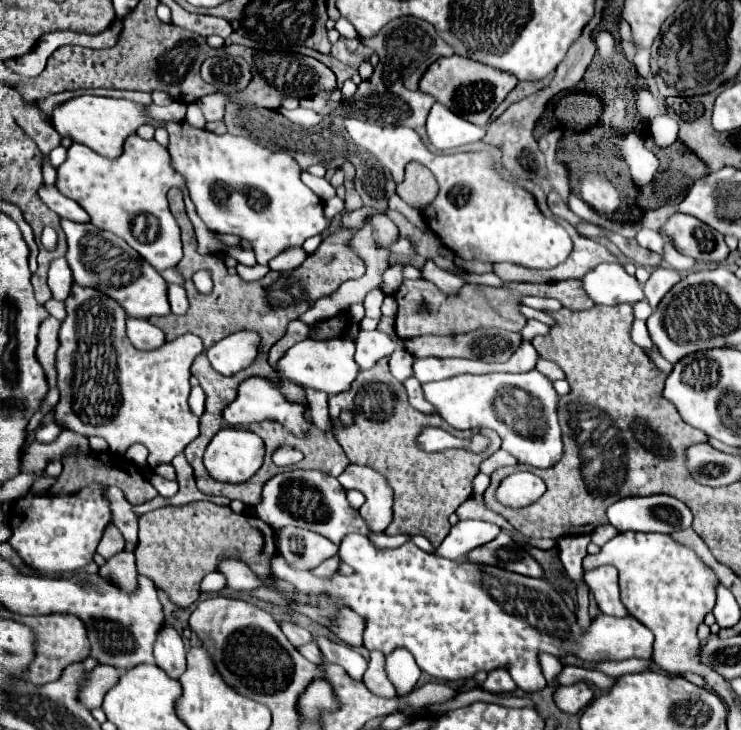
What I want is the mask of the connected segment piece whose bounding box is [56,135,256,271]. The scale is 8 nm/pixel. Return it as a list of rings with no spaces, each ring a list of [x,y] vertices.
[[[132,135],[126,139],[124,153],[118,159],[104,159],[98,153],[94,153],[90,147],[82,143],[72,143],[72,147],[68,149],[68,159],[56,169],[56,173],[58,173],[56,187],[62,195],[74,199],[90,215],[90,221],[96,227],[104,231],[112,231],[114,235],[124,239],[132,249],[144,255],[144,259],[156,271],[174,267],[182,259],[180,227],[172,217],[166,201],[166,193],[170,187],[182,189],[187,214],[196,229],[200,253],[226,255],[242,265],[256,265],[254,251],[242,249],[238,245],[236,247],[224,245],[218,233],[210,231],[204,225],[204,221],[194,211],[194,204],[186,189],[184,177],[178,171],[172,171],[168,149],[156,141],[146,141],[140,139],[138,135]]]

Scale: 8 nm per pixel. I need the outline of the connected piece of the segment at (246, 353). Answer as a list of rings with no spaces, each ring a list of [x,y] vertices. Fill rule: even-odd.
[[[238,331],[208,349],[212,367],[222,375],[234,375],[248,369],[260,347],[260,335],[256,331]]]

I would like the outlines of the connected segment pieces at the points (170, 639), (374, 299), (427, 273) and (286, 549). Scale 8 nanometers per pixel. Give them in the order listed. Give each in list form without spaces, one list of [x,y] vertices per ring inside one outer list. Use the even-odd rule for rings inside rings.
[[[166,621],[164,631],[156,637],[156,647],[154,647],[154,659],[156,665],[172,679],[178,679],[184,673],[186,667],[186,649],[182,643],[182,637],[178,631]]]
[[[374,289],[374,291],[370,291],[370,293],[366,295],[366,299],[364,299],[366,317],[372,317],[372,319],[380,319],[380,317],[382,317],[382,313],[380,313],[380,305],[382,305],[384,297],[386,297],[386,293],[380,291],[380,289]]]
[[[426,261],[426,265],[422,267],[422,277],[436,283],[444,293],[458,293],[458,289],[464,285],[464,281],[460,281],[452,273],[436,267],[432,261]]]
[[[282,527],[276,531],[276,549],[294,569],[314,569],[322,561],[334,557],[339,546],[314,531]]]

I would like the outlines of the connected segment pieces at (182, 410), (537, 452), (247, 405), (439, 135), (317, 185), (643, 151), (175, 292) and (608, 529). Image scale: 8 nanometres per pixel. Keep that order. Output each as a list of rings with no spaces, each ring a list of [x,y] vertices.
[[[78,283],[72,285],[72,291],[66,299],[66,313],[68,315],[60,327],[60,349],[56,355],[60,389],[60,401],[56,405],[58,423],[64,429],[84,437],[104,437],[110,445],[110,451],[116,455],[124,455],[130,445],[142,443],[150,451],[150,467],[156,467],[158,463],[170,463],[178,453],[184,451],[188,443],[198,437],[200,431],[200,417],[192,413],[188,395],[192,389],[192,361],[204,351],[202,339],[188,333],[164,343],[158,349],[140,351],[132,347],[130,339],[126,337],[126,311],[114,299],[108,299],[108,295],[102,291],[96,291],[94,287],[80,287]]]
[[[540,371],[528,373],[488,373],[456,375],[444,381],[426,383],[424,395],[438,409],[442,419],[456,429],[490,427],[502,437],[502,449],[512,453],[518,463],[538,469],[552,467],[562,457],[562,431],[558,425],[558,393],[552,381]]]
[[[250,377],[240,385],[238,397],[224,409],[224,419],[232,427],[248,425],[248,423],[254,423],[254,421],[264,421],[264,419],[274,419],[274,421],[286,425],[296,435],[300,435],[308,429],[308,415],[306,415],[304,407],[286,401],[282,397],[282,393],[272,385],[272,381],[266,381],[266,379],[260,379],[260,377]]]
[[[434,103],[428,115],[428,139],[436,149],[452,149],[460,145],[468,145],[474,141],[482,141],[486,135],[484,127],[472,125],[454,111],[448,111],[442,103]]]
[[[302,173],[302,181],[320,197],[320,199],[330,199],[330,197],[334,197],[336,195],[336,189],[326,181],[326,179],[320,179],[320,177],[314,177],[314,175],[310,175],[310,173]]]
[[[628,133],[616,143],[616,147],[626,159],[634,183],[638,187],[648,185],[654,179],[654,173],[658,169],[658,159],[650,149],[646,149],[644,139],[636,133]]]
[[[168,285],[168,299],[174,315],[184,315],[188,311],[188,299],[186,291],[180,285]]]
[[[608,523],[608,525],[600,525],[600,527],[596,527],[594,529],[594,533],[592,533],[592,543],[596,543],[598,547],[602,547],[606,541],[610,541],[614,535],[616,535],[618,531]]]

